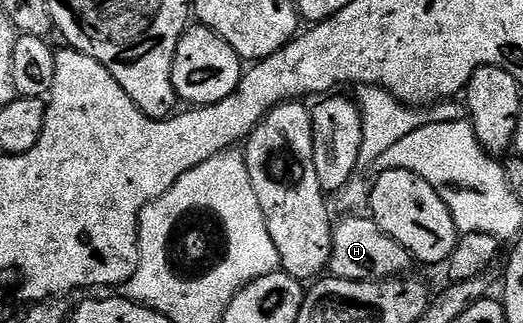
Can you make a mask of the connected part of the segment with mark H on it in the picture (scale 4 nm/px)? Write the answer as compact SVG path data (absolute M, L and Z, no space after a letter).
M348 214L334 224L331 232L331 262L329 271L336 279L365 281L393 279L402 276L413 266L411 254L393 237L389 237L370 217Z

